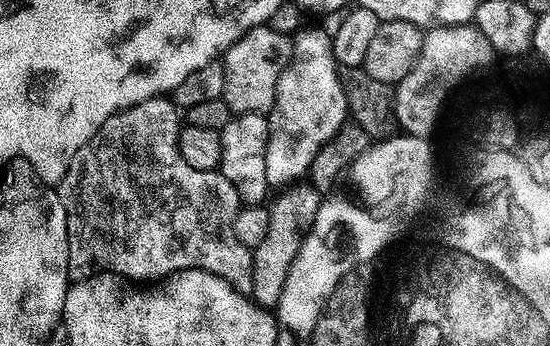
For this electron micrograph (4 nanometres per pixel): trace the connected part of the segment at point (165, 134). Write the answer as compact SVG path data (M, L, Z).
M160 96L144 102L133 104L124 110L118 110L100 128L88 142L79 149L77 156L69 164L65 176L57 184L57 197L65 208L67 217L67 272L72 279L92 278L95 274L117 274L120 278L128 279L136 284L151 284L175 274L179 270L204 270L221 276L230 286L240 292L251 289L251 255L252 251L233 232L235 218L241 209L241 203L233 184L225 180L218 170L202 170L185 164L179 151L179 128L181 114L170 97Z

